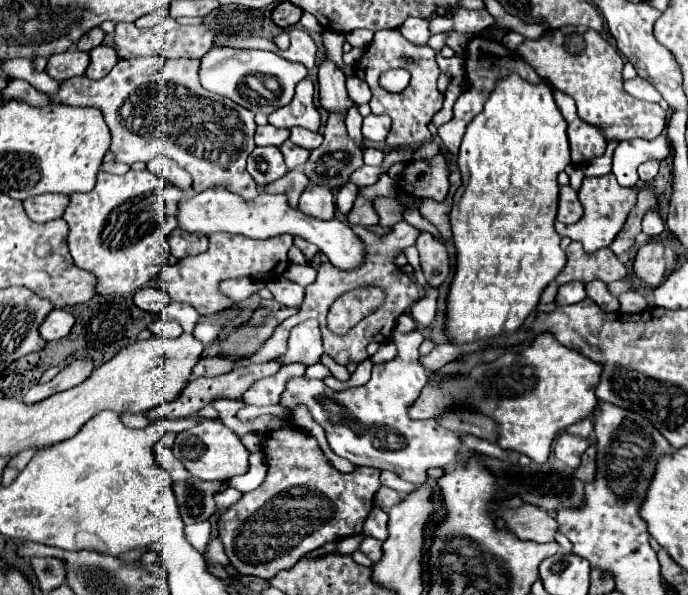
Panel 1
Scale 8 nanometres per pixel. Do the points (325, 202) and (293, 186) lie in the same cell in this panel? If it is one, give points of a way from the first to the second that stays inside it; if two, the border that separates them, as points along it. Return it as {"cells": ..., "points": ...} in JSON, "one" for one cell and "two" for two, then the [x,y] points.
{"cells":"two","points":[[298,206],[301,193],[303,193],[303,191],[311,183]]}

